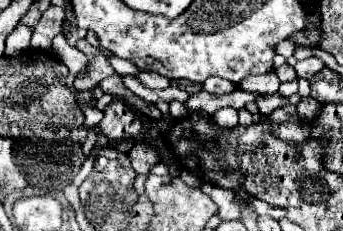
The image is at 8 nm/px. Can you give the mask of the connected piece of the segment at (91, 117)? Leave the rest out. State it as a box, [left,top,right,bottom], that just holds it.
[76,98,104,128]

